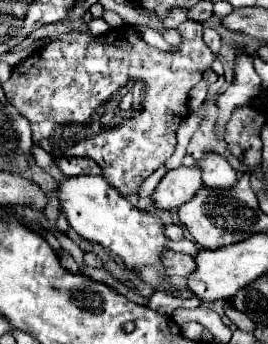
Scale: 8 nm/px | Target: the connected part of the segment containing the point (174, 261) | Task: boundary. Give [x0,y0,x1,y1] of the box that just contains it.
[165,250,195,276]

